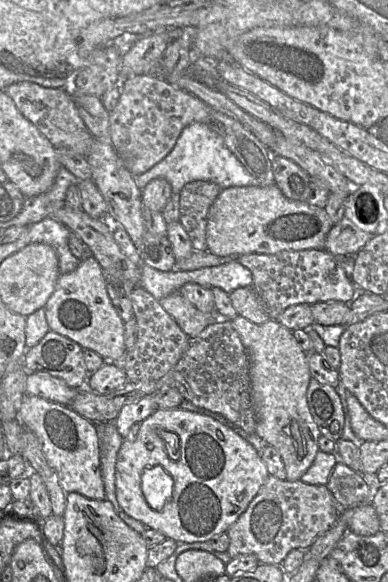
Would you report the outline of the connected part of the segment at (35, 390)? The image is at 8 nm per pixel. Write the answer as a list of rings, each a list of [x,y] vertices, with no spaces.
[[[29,372],[25,392],[26,395],[41,397],[70,407],[77,394],[77,389],[69,387],[62,379],[49,374]]]

